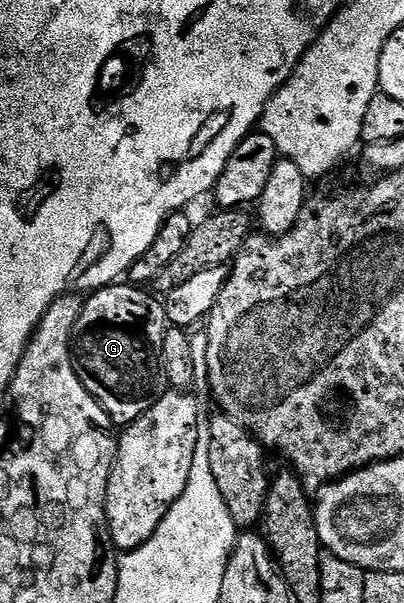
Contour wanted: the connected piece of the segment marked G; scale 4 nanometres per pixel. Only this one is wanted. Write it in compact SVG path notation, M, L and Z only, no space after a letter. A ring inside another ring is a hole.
M115 283L105 289L96 289L89 294L86 306L74 321L72 356L74 370L87 391L104 407L115 426L125 427L140 419L163 396L161 389L164 366L160 360L164 321L160 316L159 302L146 301L141 288L130 283Z

